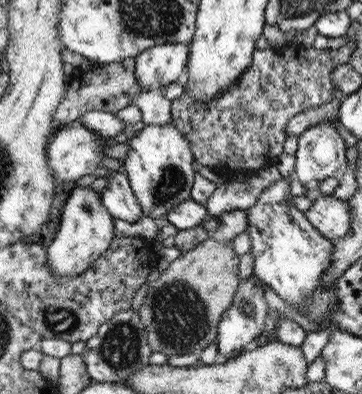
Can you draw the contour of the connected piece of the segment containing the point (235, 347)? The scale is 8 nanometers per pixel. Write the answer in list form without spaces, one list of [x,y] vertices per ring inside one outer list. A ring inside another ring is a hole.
[[[240,280],[239,287],[235,292],[235,297],[231,307],[228,307],[219,321],[216,339],[218,341],[218,355],[222,359],[231,360],[243,353],[243,348],[247,348],[249,343],[263,332],[265,318],[269,310],[267,298],[265,298],[265,288],[257,284],[255,280]]]

